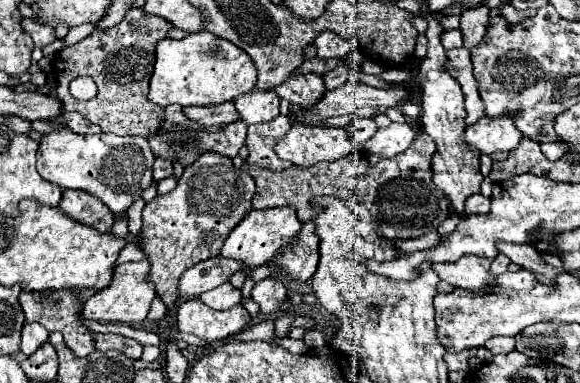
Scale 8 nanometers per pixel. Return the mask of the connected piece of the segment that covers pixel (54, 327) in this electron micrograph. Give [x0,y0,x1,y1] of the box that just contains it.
[19,291,95,357]

